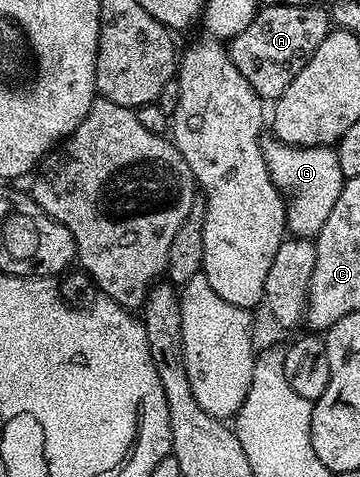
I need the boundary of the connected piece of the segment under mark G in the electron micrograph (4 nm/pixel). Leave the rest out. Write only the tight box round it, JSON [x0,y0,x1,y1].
[262,141,344,239]

